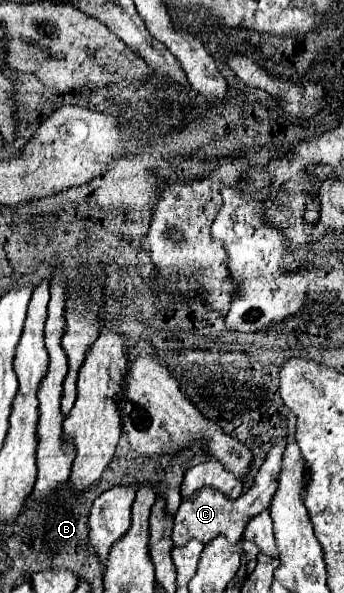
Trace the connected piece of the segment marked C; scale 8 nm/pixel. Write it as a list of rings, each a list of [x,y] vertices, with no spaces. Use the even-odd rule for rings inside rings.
[[[279,441],[279,445],[275,445],[275,447],[267,453],[267,459],[265,459],[265,463],[263,463],[261,469],[259,469],[259,475],[255,475],[251,493],[245,493],[245,495],[241,495],[239,499],[229,499],[229,497],[225,497],[223,493],[219,493],[219,491],[213,489],[213,487],[201,487],[201,489],[197,489],[191,497],[181,499],[181,505],[179,505],[179,509],[177,509],[177,513],[175,513],[175,519],[173,519],[171,541],[173,541],[175,545],[183,545],[183,543],[187,543],[187,539],[195,537],[195,539],[199,539],[201,543],[207,543],[207,541],[211,541],[217,533],[223,533],[231,543],[239,541],[239,539],[241,539],[239,531],[243,531],[245,521],[251,519],[253,515],[257,515],[259,511],[269,509],[271,495],[275,493],[275,479],[277,479],[277,475],[279,475],[279,455],[281,455],[281,453],[283,453],[283,441]]]

